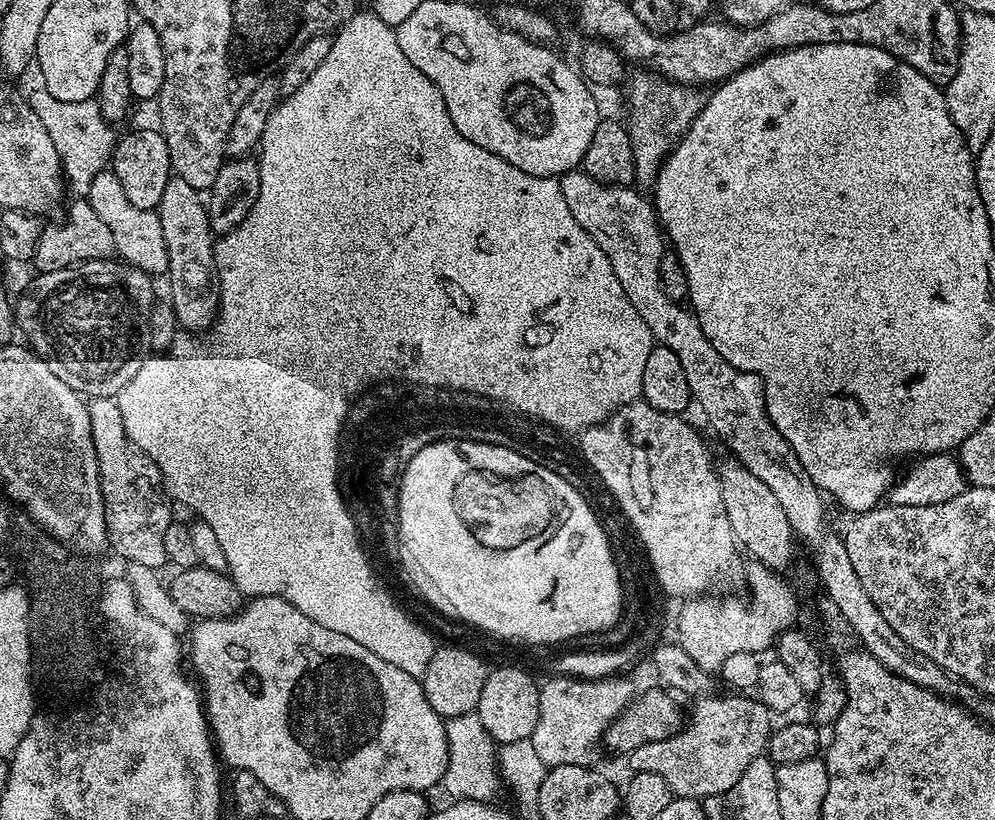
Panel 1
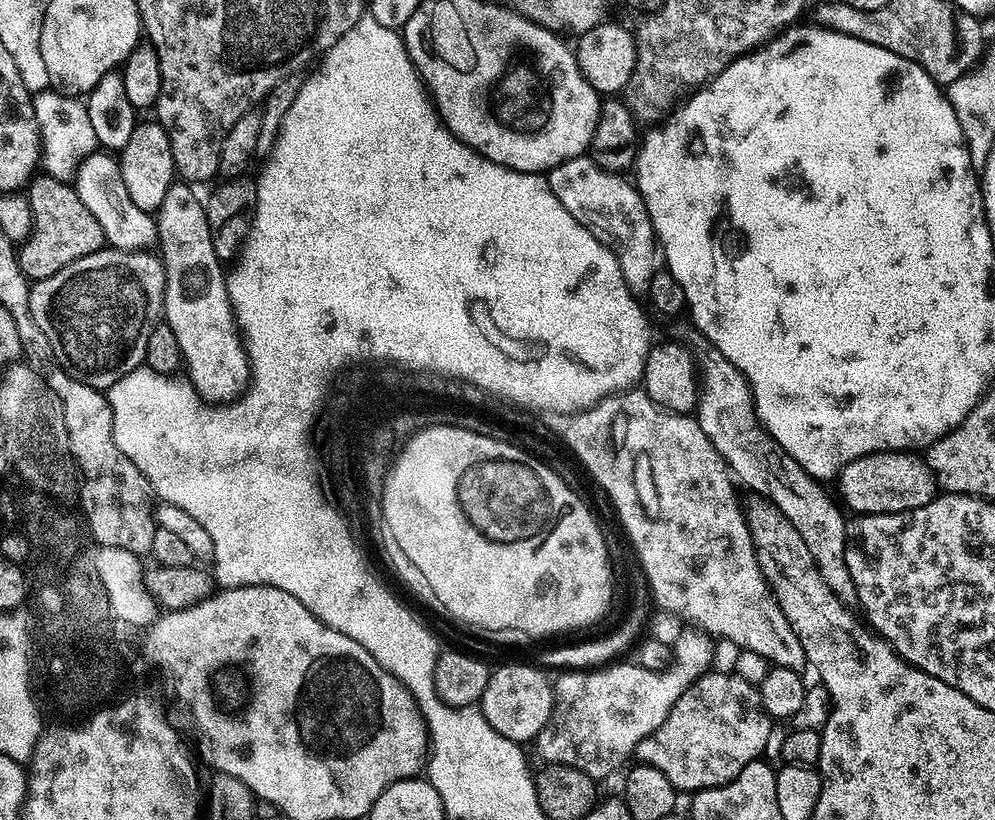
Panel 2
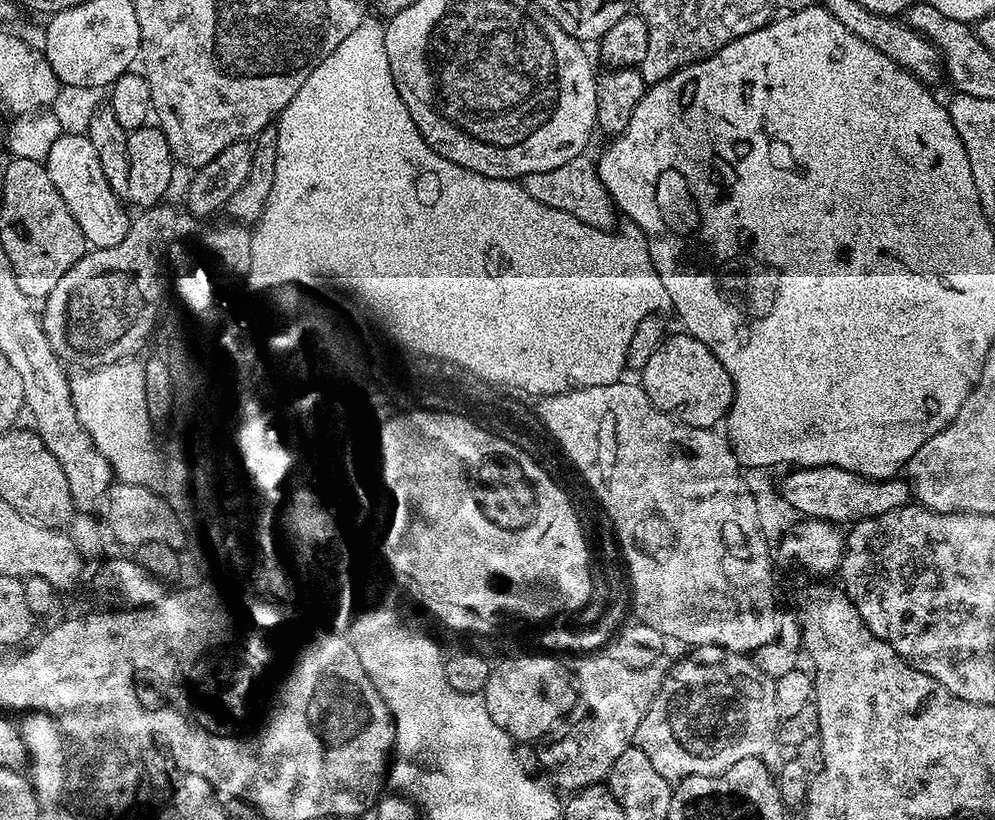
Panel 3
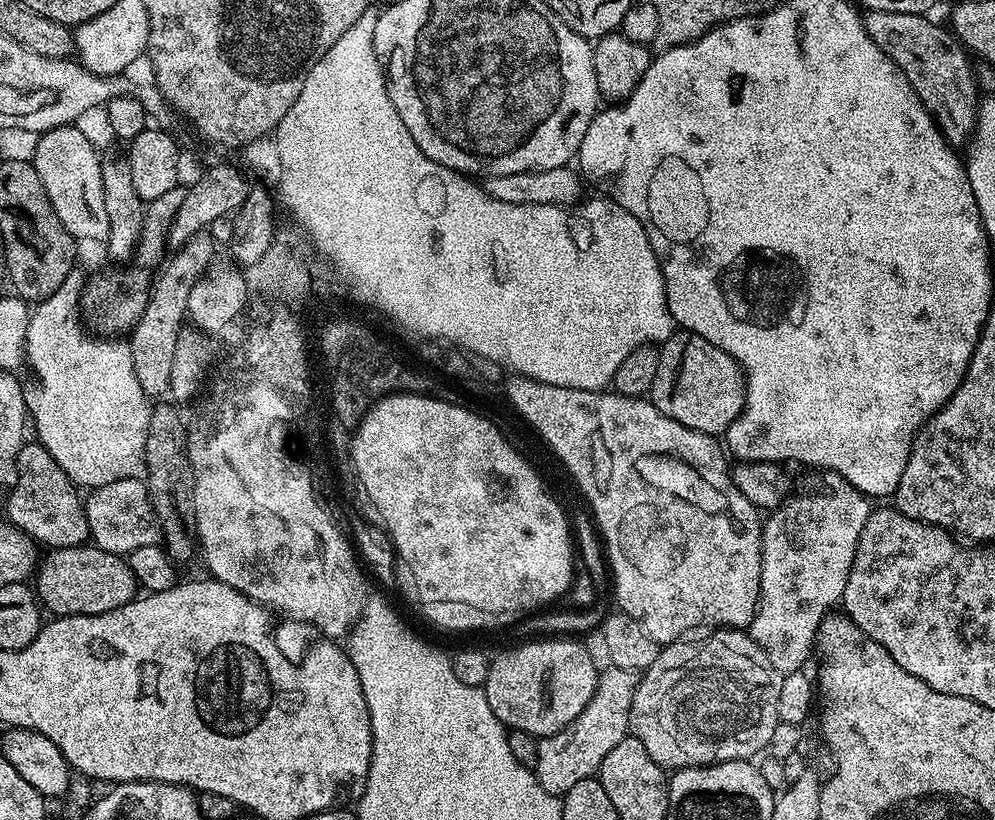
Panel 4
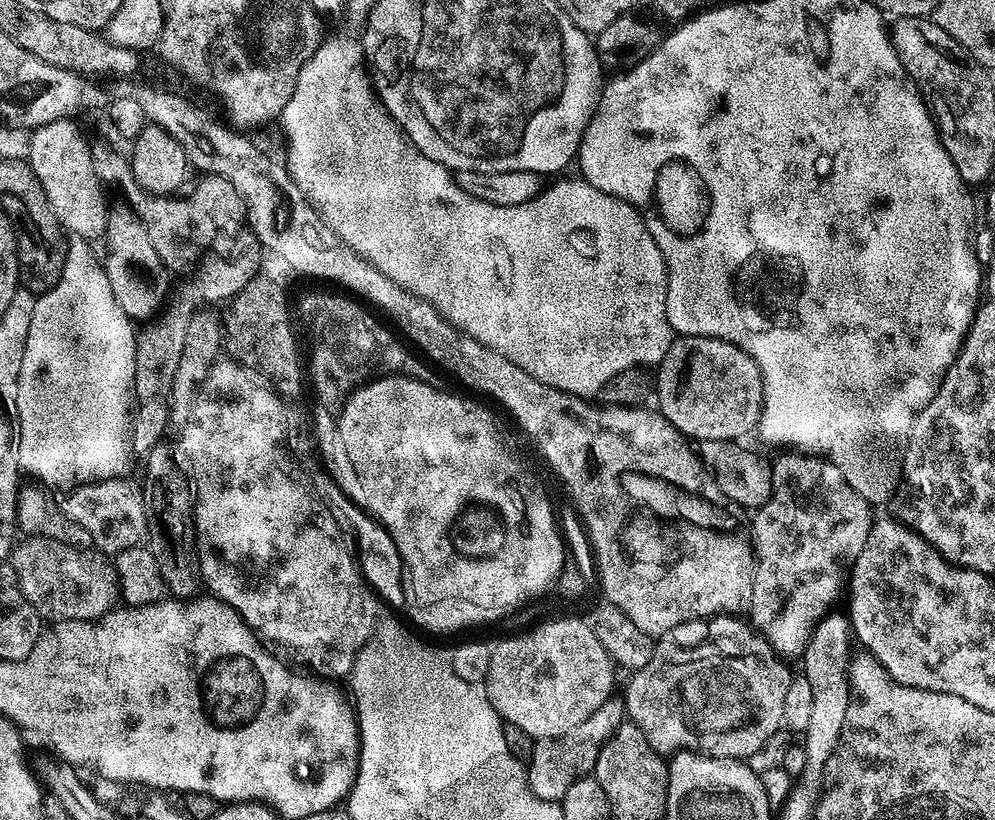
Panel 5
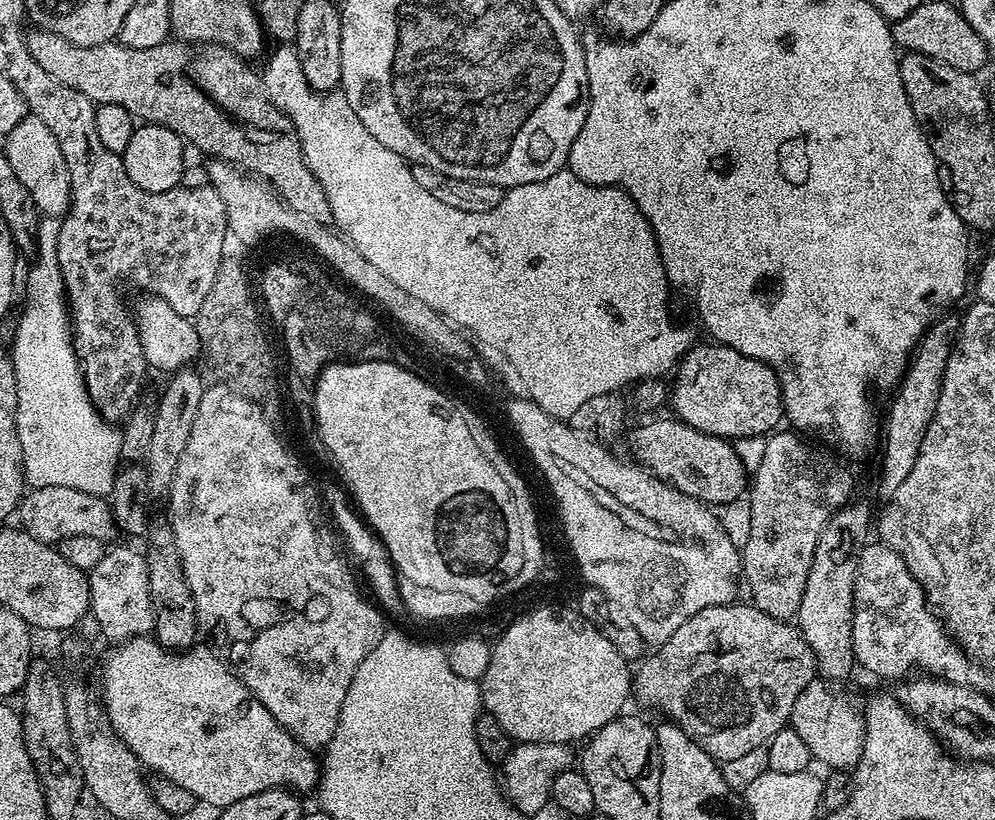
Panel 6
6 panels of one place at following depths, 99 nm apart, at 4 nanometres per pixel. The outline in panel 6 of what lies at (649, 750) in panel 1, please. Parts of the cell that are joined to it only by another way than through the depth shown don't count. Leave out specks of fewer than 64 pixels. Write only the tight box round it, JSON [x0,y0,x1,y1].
[634,602,818,762]

